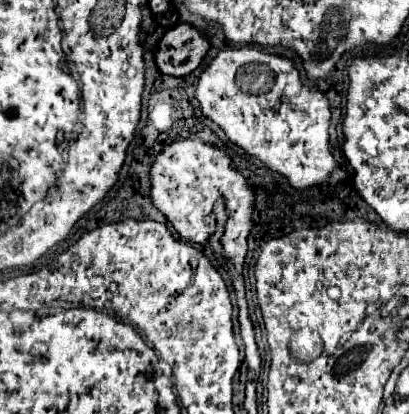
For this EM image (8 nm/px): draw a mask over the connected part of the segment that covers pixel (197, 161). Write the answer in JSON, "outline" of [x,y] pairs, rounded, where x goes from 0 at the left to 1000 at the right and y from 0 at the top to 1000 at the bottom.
{"outline":[[[465,331],[440,343],[406,348],[401,362],[377,382],[367,401],[367,478],[372,478],[372,493],[421,536],[435,565],[450,580],[465,580],[479,589],[504,589],[509,570],[523,560],[518,498],[533,478],[548,478],[548,498],[557,512],[553,560],[538,570],[543,614],[553,633],[548,647],[562,662],[562,676],[577,705],[587,807],[601,836],[601,879],[606,889],[636,889],[636,855],[621,826],[621,792],[606,768],[606,734],[597,720],[597,671],[592,671],[601,575],[616,551],[616,493],[621,493],[621,464],[601,444],[601,430],[567,406],[562,382],[543,362],[504,343],[489,343],[484,333]]]}

